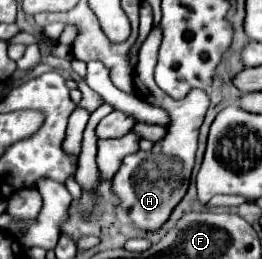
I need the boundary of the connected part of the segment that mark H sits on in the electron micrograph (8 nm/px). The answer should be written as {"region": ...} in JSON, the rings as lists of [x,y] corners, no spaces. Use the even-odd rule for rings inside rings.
{"region":[[[153,25],[151,33],[139,47],[139,61],[137,61],[137,67],[133,73],[133,93],[139,99],[167,111],[167,115],[169,115],[169,123],[165,127],[167,133],[153,145],[151,151],[137,151],[133,155],[123,157],[119,171],[111,179],[113,195],[119,201],[117,207],[123,209],[127,213],[129,221],[135,227],[143,229],[145,233],[153,233],[153,231],[161,229],[161,225],[169,219],[173,209],[185,197],[187,187],[189,187],[191,169],[195,163],[199,127],[201,127],[205,111],[209,107],[209,95],[203,89],[191,89],[181,101],[175,101],[157,87],[157,83],[153,81],[153,69],[155,69],[155,57],[157,57],[161,39],[163,39],[161,27]]]}

